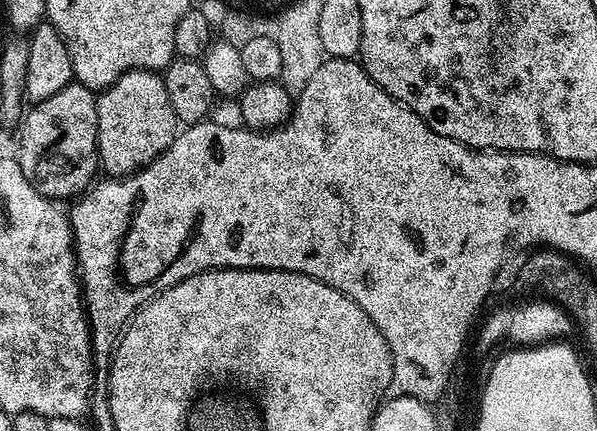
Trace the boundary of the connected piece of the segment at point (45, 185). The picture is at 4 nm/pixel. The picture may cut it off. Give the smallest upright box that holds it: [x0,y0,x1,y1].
[16,81,100,201]

